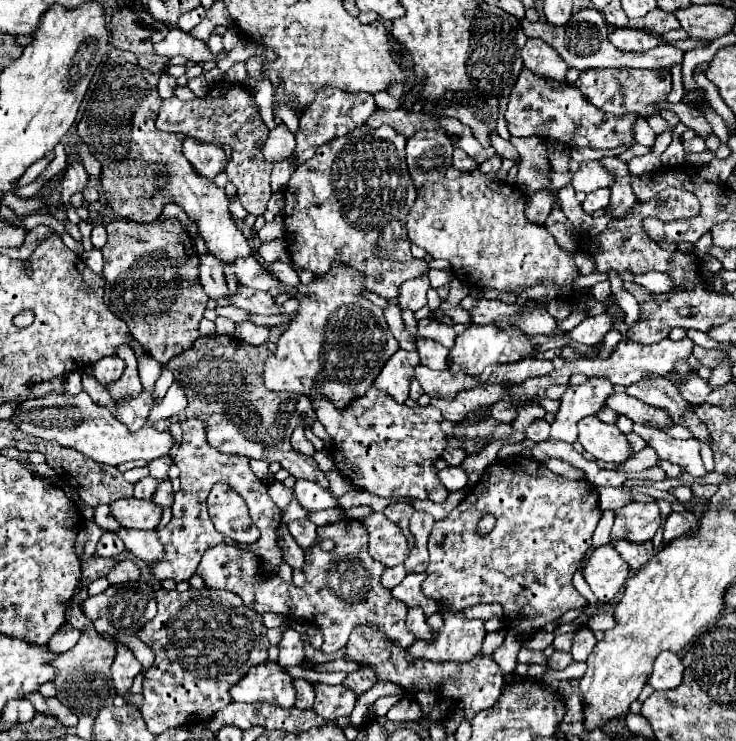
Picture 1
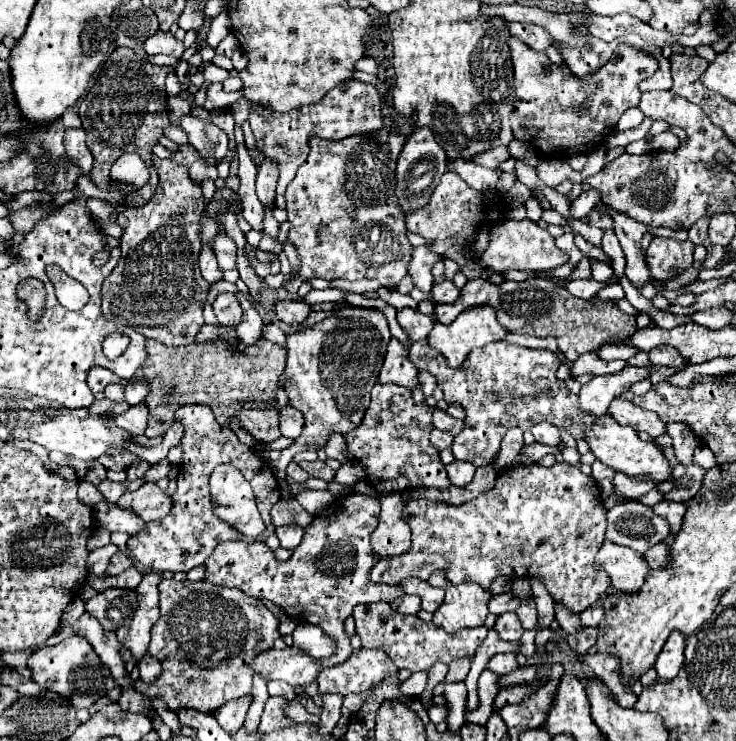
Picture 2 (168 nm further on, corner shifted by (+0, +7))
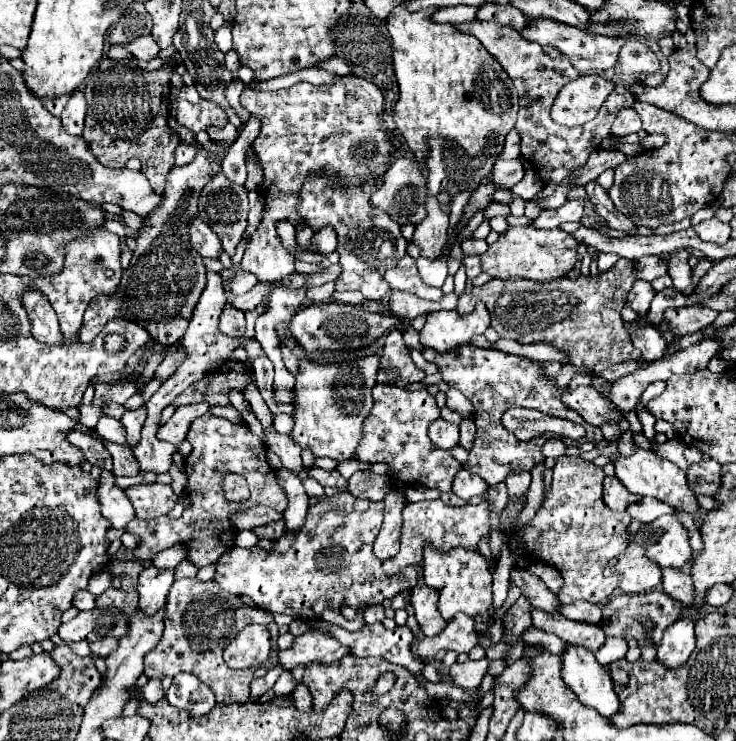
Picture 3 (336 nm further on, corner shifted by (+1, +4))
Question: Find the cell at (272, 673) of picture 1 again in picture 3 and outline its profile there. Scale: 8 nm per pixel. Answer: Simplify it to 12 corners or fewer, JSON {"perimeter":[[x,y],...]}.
{"perimeter":[[321,630],[297,636],[293,648],[279,652],[285,670],[313,660],[335,662],[347,646]]}

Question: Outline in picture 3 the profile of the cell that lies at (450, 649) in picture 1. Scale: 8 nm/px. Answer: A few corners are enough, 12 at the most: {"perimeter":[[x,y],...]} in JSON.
{"perimeter":[[425,544],[423,580],[445,620],[493,606],[483,554]]}

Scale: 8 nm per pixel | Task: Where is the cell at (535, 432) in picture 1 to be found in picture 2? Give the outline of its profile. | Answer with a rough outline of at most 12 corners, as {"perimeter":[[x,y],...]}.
{"perimeter":[[536,423],[532,435],[544,445],[558,445],[560,433],[550,423]]}

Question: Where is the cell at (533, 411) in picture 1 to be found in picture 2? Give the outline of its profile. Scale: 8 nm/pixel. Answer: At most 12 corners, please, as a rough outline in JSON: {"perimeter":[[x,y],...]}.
{"perimeter":[[510,427],[494,467],[508,469],[524,447],[522,429]]}

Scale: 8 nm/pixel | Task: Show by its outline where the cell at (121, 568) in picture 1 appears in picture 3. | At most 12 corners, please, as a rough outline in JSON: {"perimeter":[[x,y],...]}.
{"perimeter":[[109,588],[97,598],[97,608],[115,606],[131,616],[139,594]]}

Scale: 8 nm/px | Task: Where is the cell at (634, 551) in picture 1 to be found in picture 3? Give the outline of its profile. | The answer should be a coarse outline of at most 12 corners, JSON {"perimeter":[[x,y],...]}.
{"perimeter":[[663,570],[665,594],[691,606],[691,576],[683,570]]}

